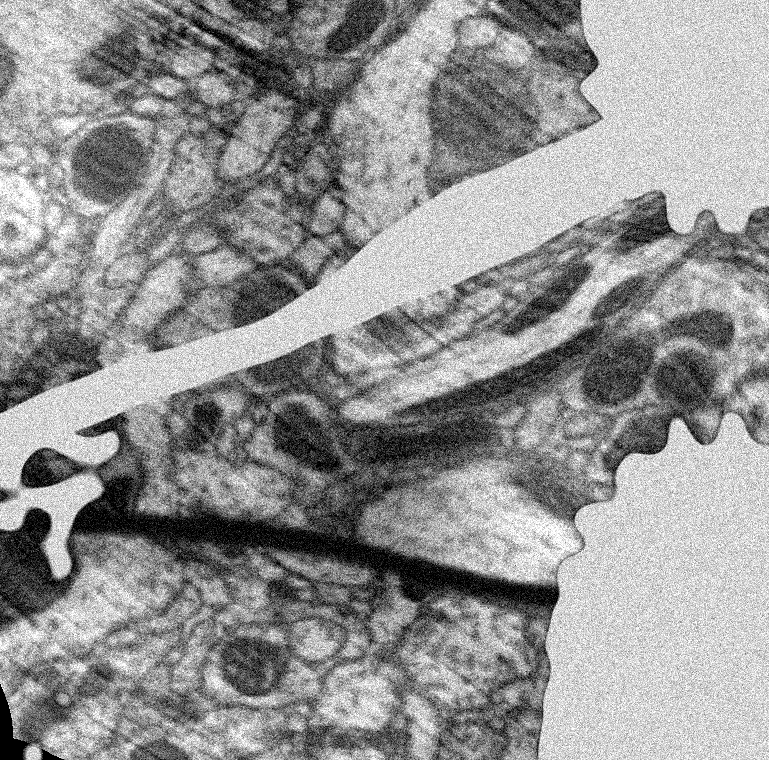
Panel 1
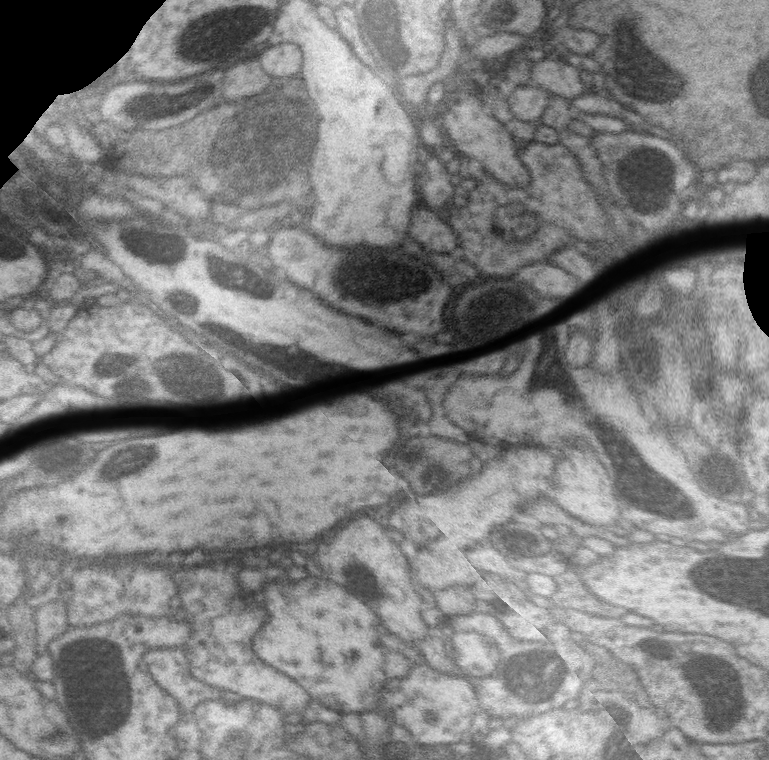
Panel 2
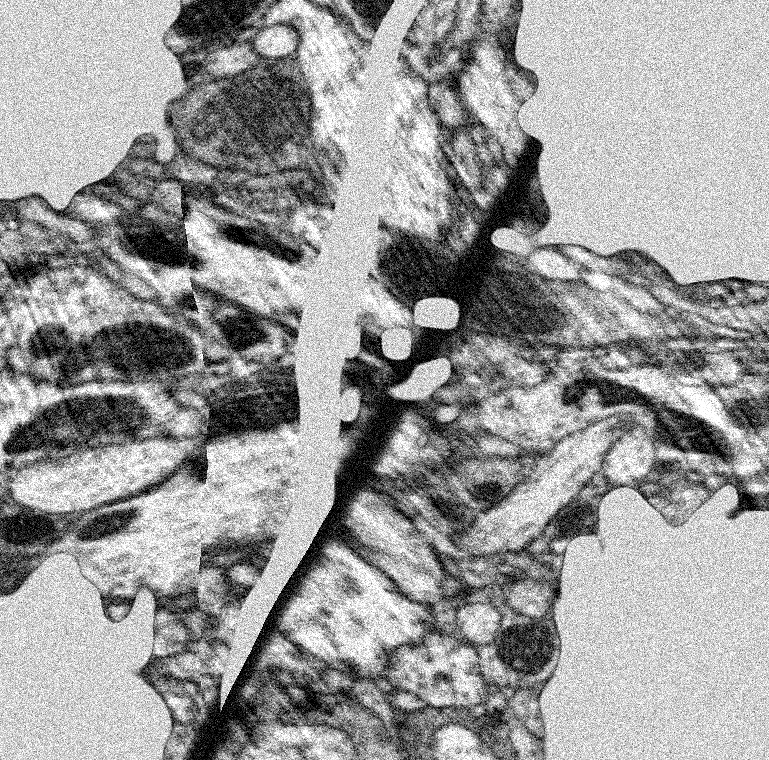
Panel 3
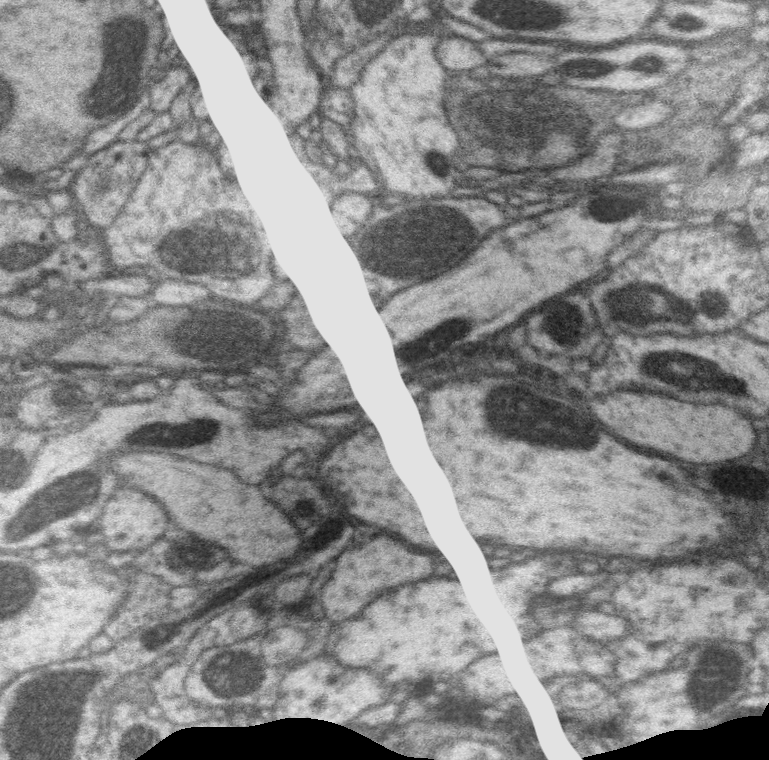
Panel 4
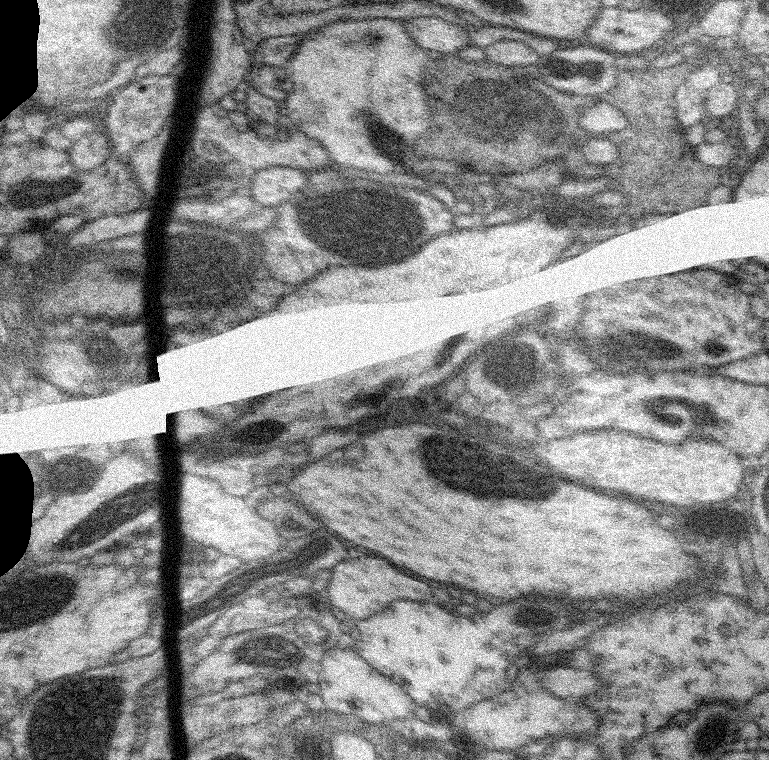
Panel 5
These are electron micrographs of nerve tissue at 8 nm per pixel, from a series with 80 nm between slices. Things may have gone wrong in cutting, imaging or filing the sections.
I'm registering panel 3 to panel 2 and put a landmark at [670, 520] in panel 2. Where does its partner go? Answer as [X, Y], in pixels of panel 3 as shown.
[694, 452]

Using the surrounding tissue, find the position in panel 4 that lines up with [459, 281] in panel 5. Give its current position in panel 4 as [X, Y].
[522, 272]

